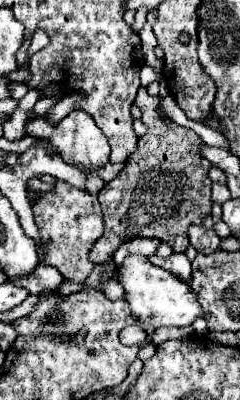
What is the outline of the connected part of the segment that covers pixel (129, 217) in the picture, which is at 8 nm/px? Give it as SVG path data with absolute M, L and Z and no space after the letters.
M145 94L137 106L143 112L141 120L147 126L147 134L139 138L137 150L125 162L121 174L113 182L107 182L99 194L105 214L105 234L89 254L93 264L107 262L123 242L137 236L159 238L167 242L173 252L185 252L189 246L187 228L201 224L211 212L211 180L207 174L211 162L199 154L201 138L189 128L165 124L155 110L157 98Z

